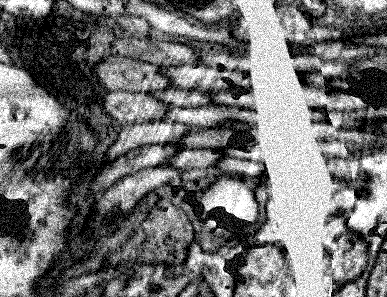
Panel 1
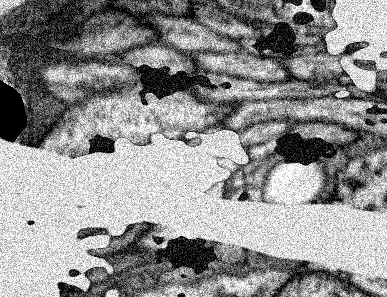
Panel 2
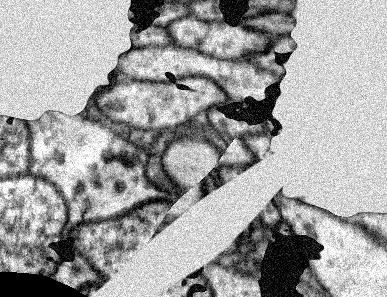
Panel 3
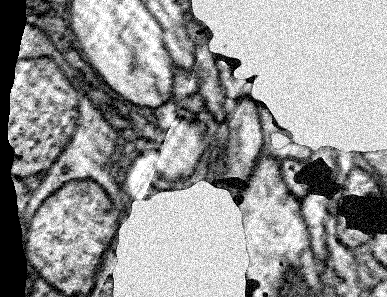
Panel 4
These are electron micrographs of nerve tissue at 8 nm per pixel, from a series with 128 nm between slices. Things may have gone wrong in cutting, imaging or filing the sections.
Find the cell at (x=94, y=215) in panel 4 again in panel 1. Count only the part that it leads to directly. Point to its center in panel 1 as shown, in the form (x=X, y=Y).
(x=278, y=293)

